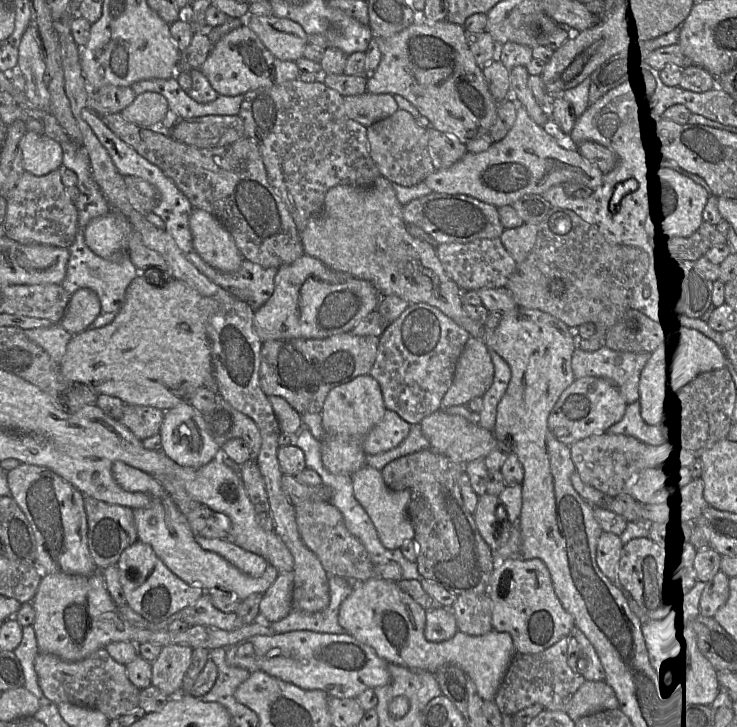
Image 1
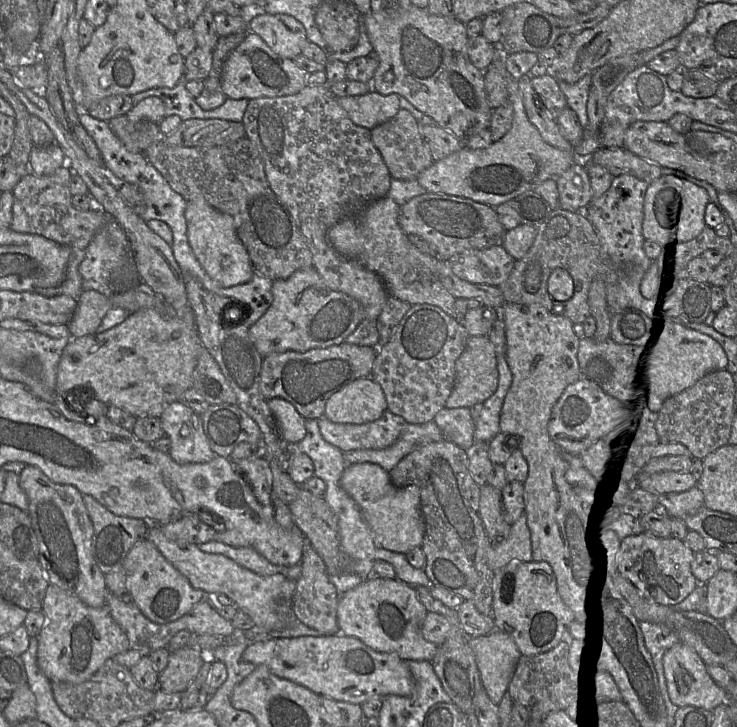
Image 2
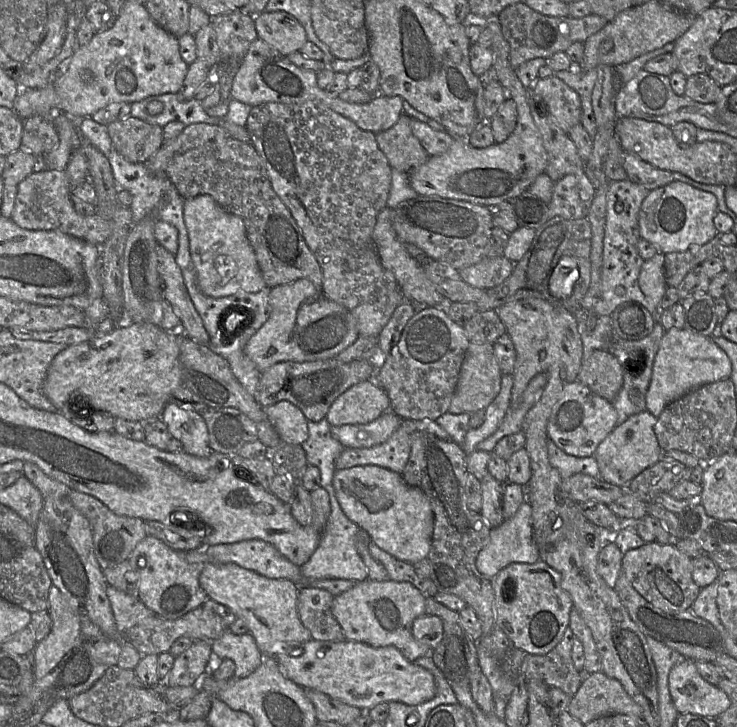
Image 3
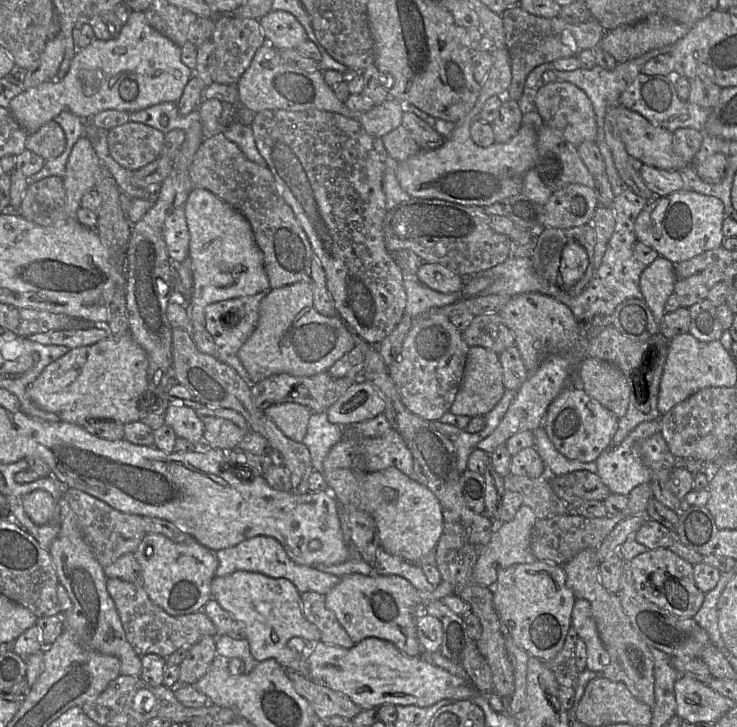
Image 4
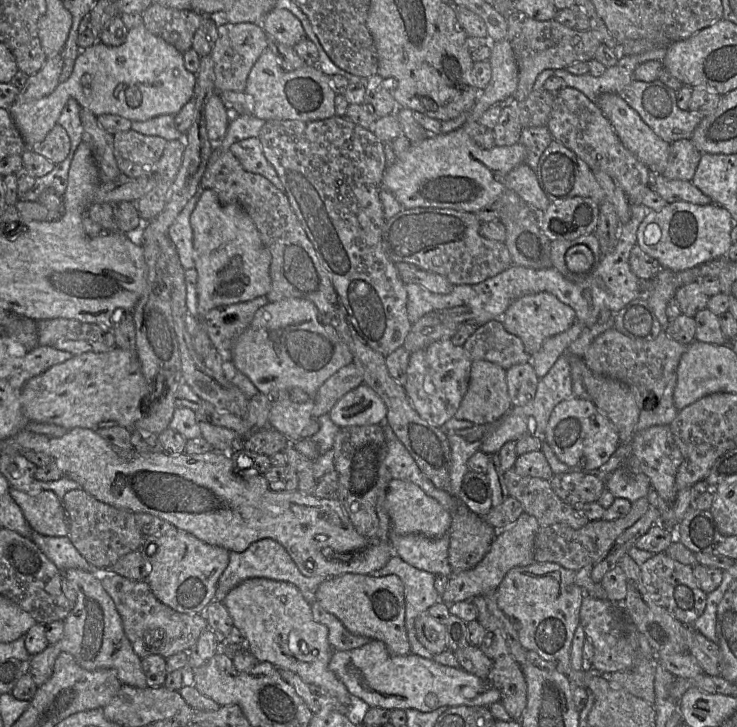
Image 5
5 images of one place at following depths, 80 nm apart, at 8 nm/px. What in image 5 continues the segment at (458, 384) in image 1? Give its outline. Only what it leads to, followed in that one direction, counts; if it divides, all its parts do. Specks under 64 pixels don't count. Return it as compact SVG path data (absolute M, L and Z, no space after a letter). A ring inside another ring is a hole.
M486 360L472 361L468 389L454 417L475 425L490 424L511 408L506 370Z

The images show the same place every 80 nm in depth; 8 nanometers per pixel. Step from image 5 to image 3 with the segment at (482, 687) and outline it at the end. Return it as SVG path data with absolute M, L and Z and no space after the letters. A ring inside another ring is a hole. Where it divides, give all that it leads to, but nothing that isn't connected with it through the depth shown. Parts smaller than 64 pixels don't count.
M310 639L300 645L301 654L277 654L275 657L284 676L305 689L323 692L363 711L379 703L402 702L418 705L436 694L434 676L425 668L407 660L394 646L373 647L345 639L325 641Z

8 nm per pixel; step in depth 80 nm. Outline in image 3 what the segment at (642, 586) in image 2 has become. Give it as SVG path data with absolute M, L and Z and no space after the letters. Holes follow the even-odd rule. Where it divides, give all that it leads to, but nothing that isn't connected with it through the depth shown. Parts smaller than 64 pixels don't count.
M674 542L644 543L627 551L622 557L622 574L644 599L666 612L690 610L701 590L692 578L692 558L677 549Z

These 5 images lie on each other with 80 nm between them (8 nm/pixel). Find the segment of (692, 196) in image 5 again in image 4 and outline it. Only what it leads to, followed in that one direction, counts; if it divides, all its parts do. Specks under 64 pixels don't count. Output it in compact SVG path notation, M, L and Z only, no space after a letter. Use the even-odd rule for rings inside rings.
M643 164L638 170L646 186L660 197L668 196L681 190L689 190L691 187L685 183L680 171L660 170Z

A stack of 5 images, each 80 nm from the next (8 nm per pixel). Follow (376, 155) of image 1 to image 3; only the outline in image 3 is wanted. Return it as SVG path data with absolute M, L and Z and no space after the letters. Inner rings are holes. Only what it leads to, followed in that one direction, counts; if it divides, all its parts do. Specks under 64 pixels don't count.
M403 112L391 128L376 134L377 144L390 167L407 174L423 165L429 158L412 133L410 122L411 117Z

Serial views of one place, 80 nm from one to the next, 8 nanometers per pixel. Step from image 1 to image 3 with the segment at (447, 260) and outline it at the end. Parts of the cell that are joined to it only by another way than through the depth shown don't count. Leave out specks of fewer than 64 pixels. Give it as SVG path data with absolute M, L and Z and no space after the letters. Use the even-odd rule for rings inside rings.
M503 255L463 268L459 274L468 285L488 290L502 284L511 275L513 267L514 263Z

